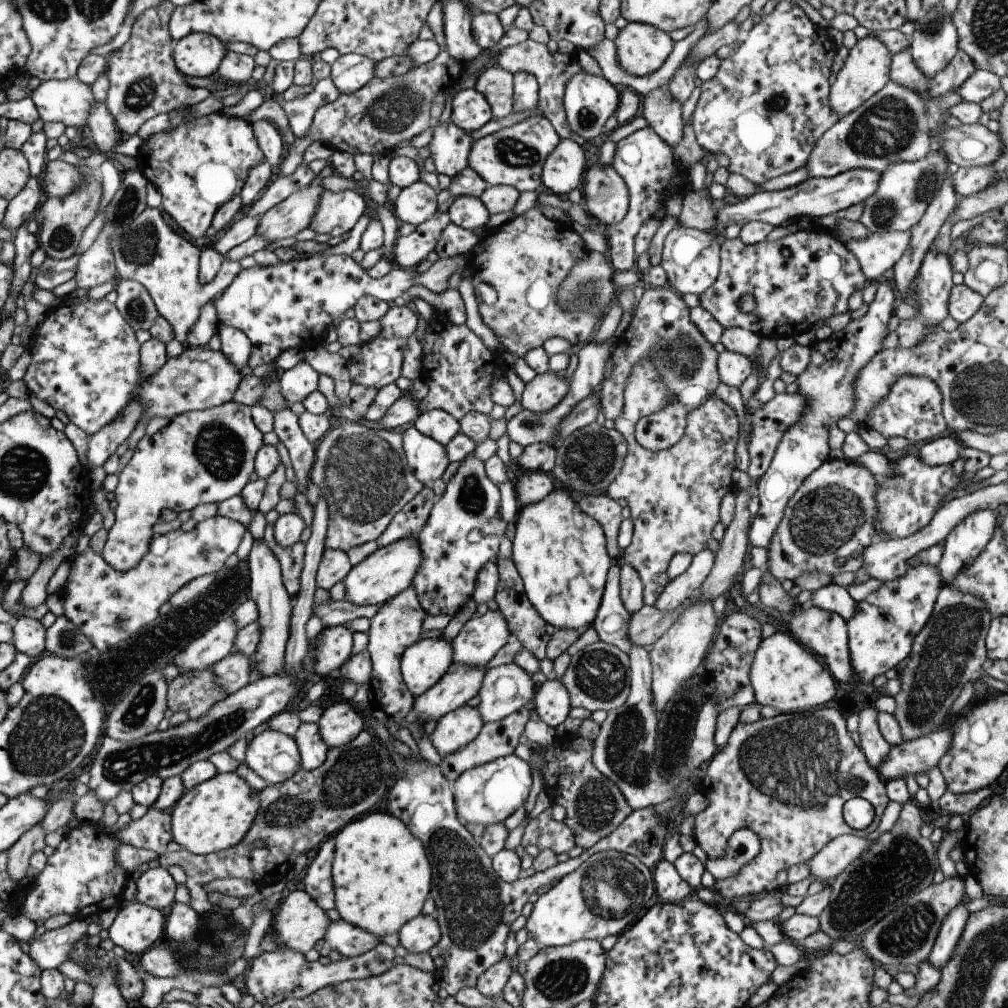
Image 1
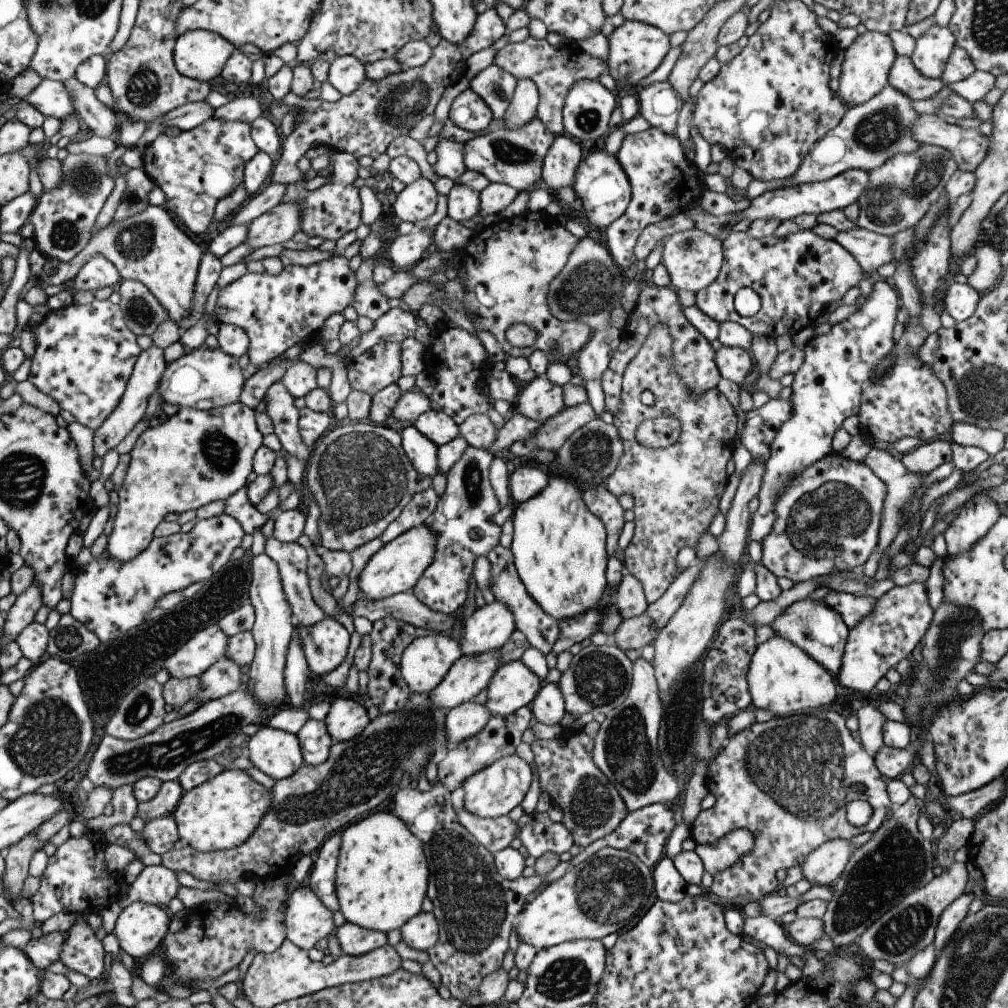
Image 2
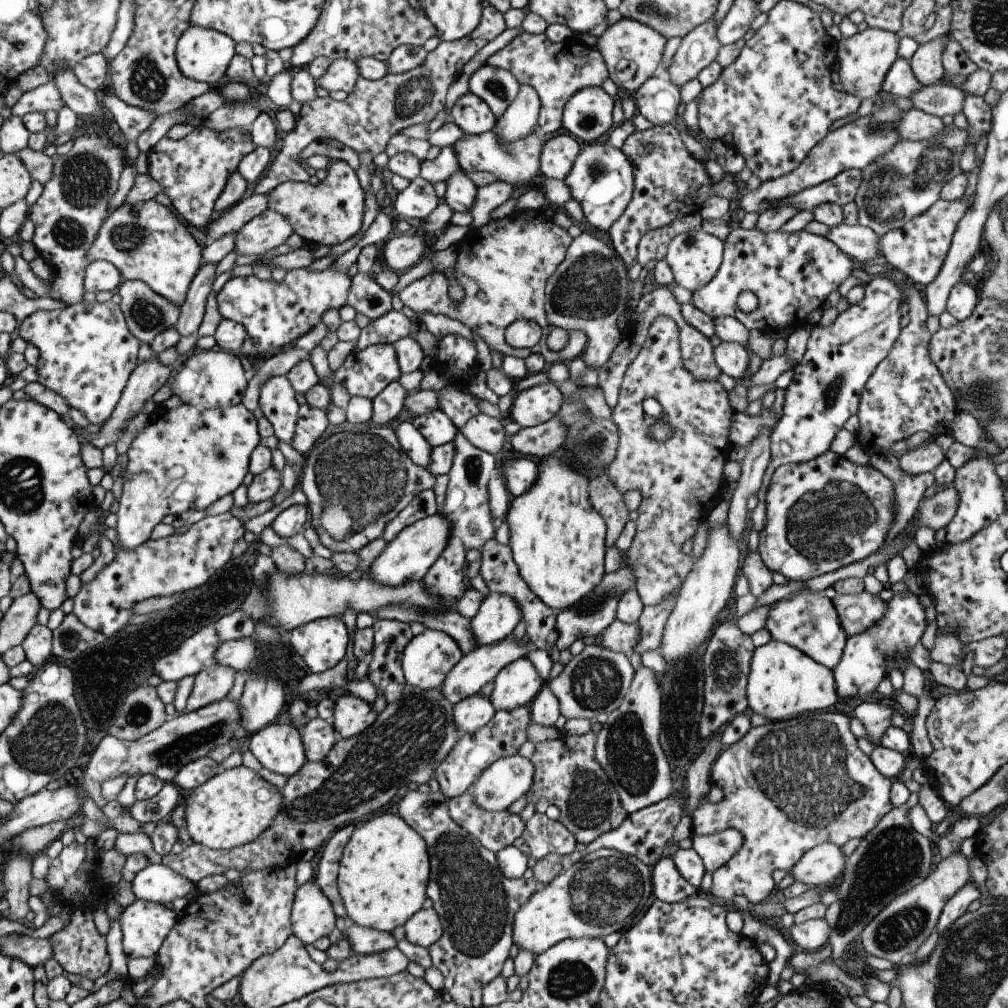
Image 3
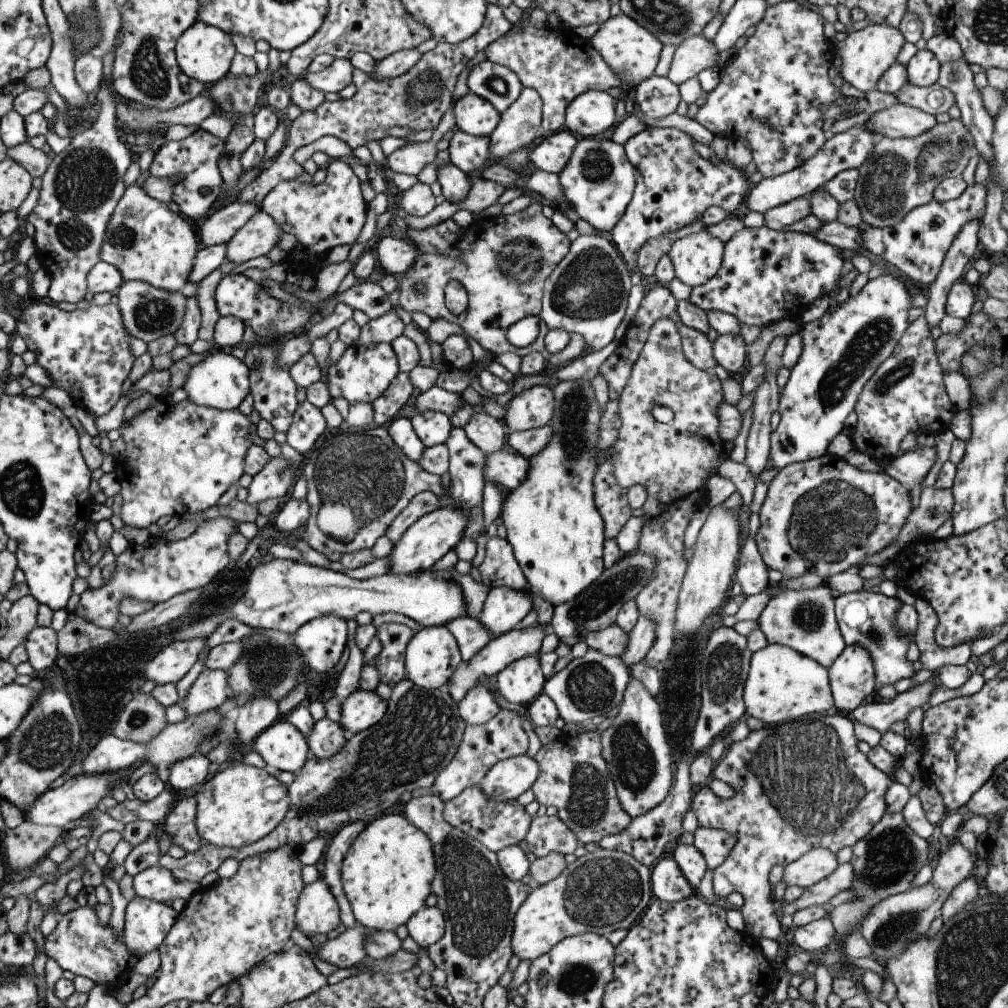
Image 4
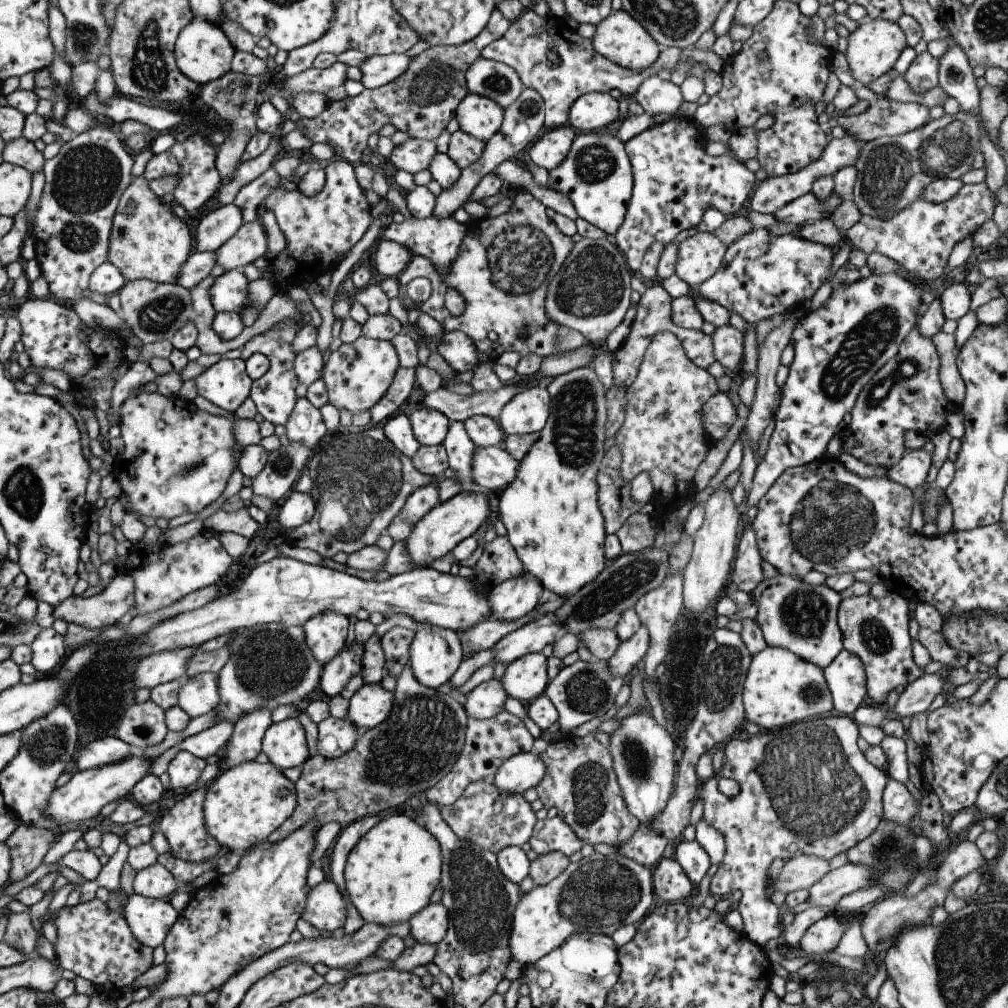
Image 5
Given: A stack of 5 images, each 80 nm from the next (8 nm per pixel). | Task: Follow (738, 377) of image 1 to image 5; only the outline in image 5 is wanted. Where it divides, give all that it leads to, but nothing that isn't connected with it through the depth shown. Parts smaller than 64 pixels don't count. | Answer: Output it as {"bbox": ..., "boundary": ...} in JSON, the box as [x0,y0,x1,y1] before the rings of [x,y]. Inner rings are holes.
{"bbox":[710,325,743,375],"boundary":[[[733,325],[715,327],[710,334],[712,353],[726,373],[738,375],[742,363],[743,333]]]}

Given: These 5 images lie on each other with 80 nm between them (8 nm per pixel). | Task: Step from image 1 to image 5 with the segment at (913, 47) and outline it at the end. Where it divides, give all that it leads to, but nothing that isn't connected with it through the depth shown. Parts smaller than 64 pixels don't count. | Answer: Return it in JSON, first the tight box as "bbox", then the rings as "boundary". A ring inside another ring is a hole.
{"bbox":[902,51,938,95],"boundary":[[[927,51],[915,55],[902,77],[915,94],[923,95],[938,86],[937,59]]]}

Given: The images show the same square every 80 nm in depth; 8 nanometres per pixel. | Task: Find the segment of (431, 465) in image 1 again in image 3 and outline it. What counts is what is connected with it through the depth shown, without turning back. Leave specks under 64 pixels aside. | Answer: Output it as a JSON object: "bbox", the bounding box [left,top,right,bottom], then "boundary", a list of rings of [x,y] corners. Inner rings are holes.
{"bbox":[393,422,432,468],"boundary":[[[399,422],[393,432],[397,437],[399,446],[405,451],[413,464],[423,468],[430,464],[429,453],[432,448],[426,440],[423,440],[419,431],[411,423]]]}

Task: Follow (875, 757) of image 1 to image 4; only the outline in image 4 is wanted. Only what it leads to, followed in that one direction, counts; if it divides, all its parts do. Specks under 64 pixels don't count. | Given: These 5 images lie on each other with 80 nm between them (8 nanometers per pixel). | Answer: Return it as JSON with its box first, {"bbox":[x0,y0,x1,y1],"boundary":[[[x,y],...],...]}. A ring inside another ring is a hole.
{"bbox":[851,679,933,734],"boundary":[[[927,679],[922,684],[897,693],[890,701],[875,700],[867,704],[860,704],[851,711],[851,714],[857,722],[870,726],[883,734],[895,721],[905,720],[910,710],[921,708],[925,702],[929,702],[929,696],[933,690],[933,682]]]}

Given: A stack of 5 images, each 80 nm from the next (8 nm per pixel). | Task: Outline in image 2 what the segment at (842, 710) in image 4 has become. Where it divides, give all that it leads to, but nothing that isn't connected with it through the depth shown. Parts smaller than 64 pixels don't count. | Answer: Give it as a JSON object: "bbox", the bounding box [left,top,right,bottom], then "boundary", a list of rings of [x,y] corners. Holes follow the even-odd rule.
{"bbox":[834,583,931,695],"boundary":[[[913,583],[907,587],[894,586],[889,592],[875,599],[871,614],[848,629],[838,673],[834,676],[839,686],[867,695],[889,668],[907,658],[923,638],[931,619],[925,588]]]}

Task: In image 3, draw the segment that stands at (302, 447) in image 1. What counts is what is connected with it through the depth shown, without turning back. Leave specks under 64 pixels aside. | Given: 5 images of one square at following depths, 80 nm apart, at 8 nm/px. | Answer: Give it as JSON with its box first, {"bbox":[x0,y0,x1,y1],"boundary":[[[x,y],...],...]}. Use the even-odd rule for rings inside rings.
{"bbox":[258,375,297,444],"boundary":[[[277,375],[264,380],[258,392],[258,406],[262,416],[271,424],[274,436],[290,444],[297,418],[296,392],[291,388],[286,375]]]}

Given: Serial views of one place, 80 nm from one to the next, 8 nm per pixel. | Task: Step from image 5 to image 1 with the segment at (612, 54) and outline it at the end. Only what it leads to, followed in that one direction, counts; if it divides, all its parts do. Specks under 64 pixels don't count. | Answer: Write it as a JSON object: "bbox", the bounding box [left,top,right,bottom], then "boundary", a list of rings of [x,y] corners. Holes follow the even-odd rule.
{"bbox":[612,23,674,76],"boundary":[[[627,23],[612,41],[617,64],[631,76],[655,72],[674,43],[666,32],[645,23]]]}

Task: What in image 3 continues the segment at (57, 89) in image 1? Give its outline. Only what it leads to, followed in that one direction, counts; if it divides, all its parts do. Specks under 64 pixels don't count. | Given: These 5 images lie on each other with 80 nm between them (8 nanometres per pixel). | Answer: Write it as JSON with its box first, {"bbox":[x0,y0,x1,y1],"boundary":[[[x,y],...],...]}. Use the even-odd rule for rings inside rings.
{"bbox":[10,78,64,117],"boundary":[[[50,78],[44,85],[22,93],[16,103],[10,108],[10,114],[22,117],[31,111],[44,114],[44,112],[50,110],[57,114],[63,105],[64,102],[59,96],[59,91]]]}

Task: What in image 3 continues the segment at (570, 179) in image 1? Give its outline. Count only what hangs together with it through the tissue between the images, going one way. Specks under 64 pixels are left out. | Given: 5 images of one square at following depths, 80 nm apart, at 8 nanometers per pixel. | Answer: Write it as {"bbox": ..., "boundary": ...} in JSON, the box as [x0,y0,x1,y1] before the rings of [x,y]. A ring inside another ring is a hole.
{"bbox":[538,132,579,180],"boundary":[[[567,132],[546,137],[538,156],[539,174],[563,180],[578,152],[579,144]]]}

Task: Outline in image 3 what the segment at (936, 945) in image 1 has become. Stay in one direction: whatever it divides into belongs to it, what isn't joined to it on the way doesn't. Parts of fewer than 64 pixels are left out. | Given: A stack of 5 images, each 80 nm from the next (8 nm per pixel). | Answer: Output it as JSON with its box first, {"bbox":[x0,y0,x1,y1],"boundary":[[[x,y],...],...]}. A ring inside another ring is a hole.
{"bbox":[935,880,979,934],"boundary":[[[972,880],[961,886],[951,898],[945,901],[943,908],[940,910],[935,926],[938,934],[943,934],[944,930],[967,910],[967,906],[971,904],[971,901],[978,898],[979,891]]]}

